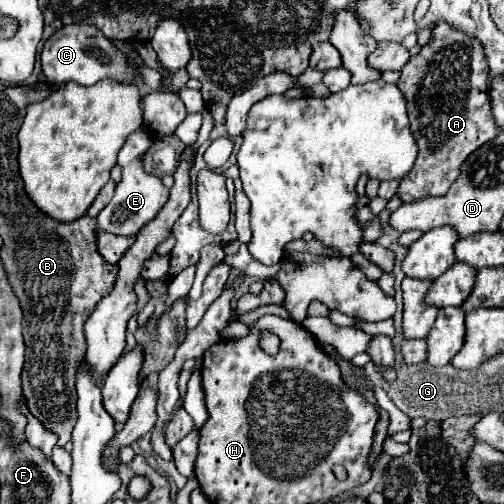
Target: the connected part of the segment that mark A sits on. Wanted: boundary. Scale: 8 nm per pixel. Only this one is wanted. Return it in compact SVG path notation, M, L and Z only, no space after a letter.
M437 21L429 43L421 49L419 55L411 57L407 65L401 69L397 87L407 99L411 133L419 147L419 155L411 173L401 181L397 189L397 195L403 199L403 203L411 203L429 195L447 193L447 189L459 179L463 161L483 143L495 139L503 131L493 119L491 97L489 97L489 65L483 53L485 53L483 45L475 37L469 37L467 33L455 29L447 21Z

